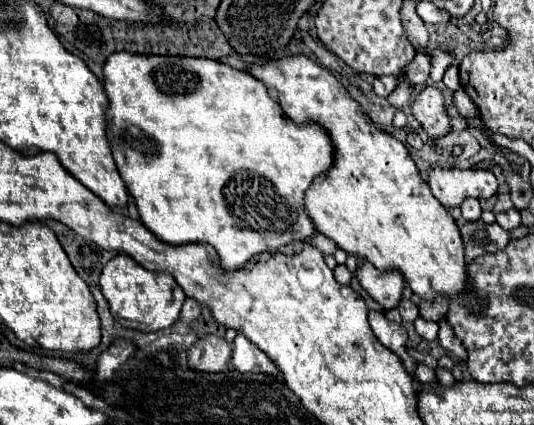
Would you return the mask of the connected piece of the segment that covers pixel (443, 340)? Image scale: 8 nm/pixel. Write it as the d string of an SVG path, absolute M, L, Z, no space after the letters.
M446 320L440 322L440 330L438 330L438 344L450 352L454 358L458 360L466 360L468 358L468 352L464 348L464 344L454 336L454 330L450 330L450 324Z

